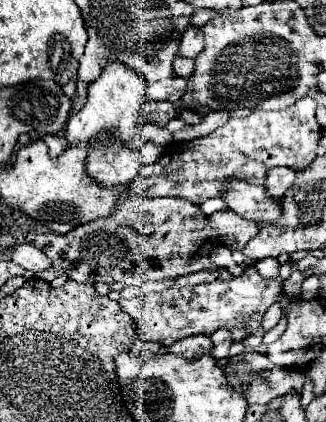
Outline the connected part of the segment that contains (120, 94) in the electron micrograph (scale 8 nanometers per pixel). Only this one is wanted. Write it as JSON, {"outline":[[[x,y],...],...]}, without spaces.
{"outline":[[[109,62],[105,66],[105,70],[101,72],[101,76],[89,84],[89,94],[85,98],[83,108],[79,112],[71,112],[71,116],[67,120],[67,130],[65,130],[67,140],[69,142],[89,142],[97,134],[107,130],[107,132],[113,132],[125,144],[131,142],[139,134],[151,136],[153,142],[163,142],[163,140],[165,140],[165,144],[171,142],[171,134],[165,132],[165,136],[163,136],[163,130],[157,126],[145,124],[145,126],[137,128],[137,118],[139,118],[139,112],[143,106],[145,88],[147,88],[147,84],[141,74],[137,74],[135,70],[127,68],[121,62]]]}

